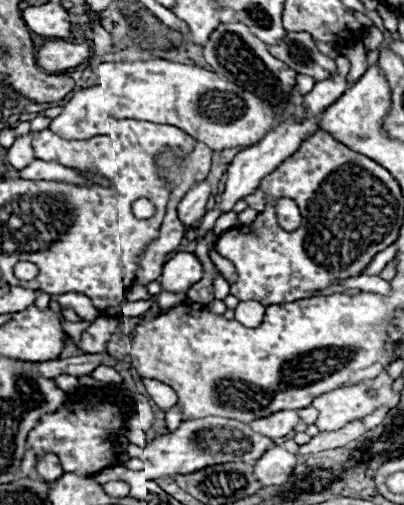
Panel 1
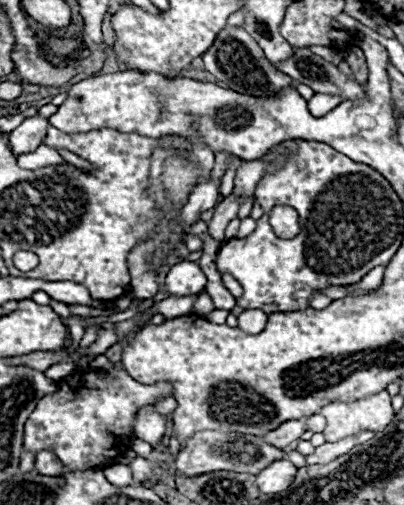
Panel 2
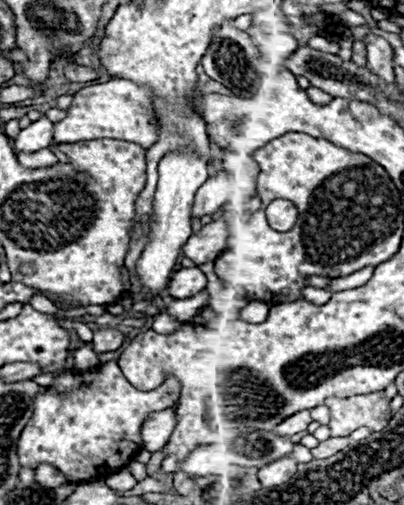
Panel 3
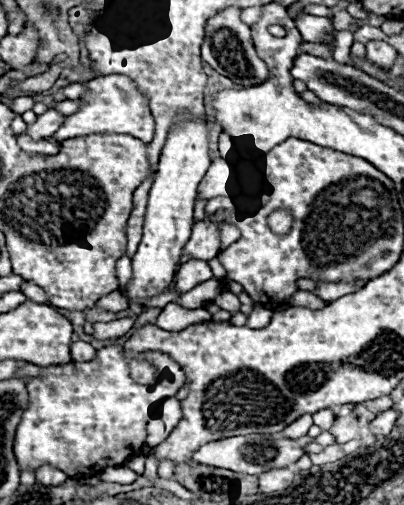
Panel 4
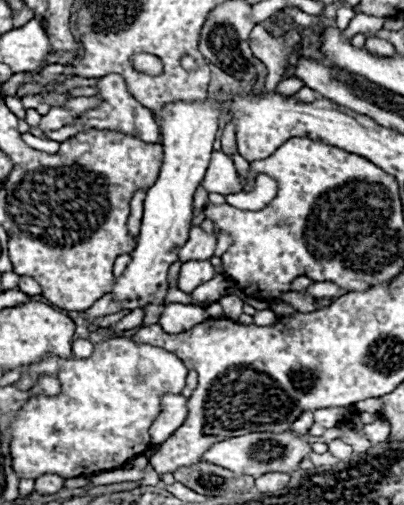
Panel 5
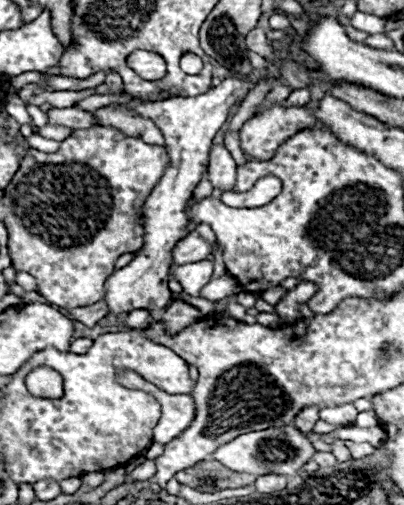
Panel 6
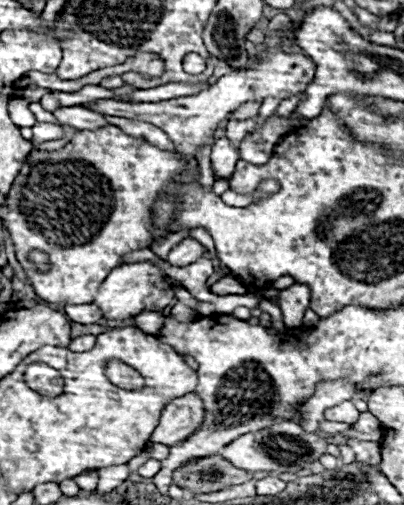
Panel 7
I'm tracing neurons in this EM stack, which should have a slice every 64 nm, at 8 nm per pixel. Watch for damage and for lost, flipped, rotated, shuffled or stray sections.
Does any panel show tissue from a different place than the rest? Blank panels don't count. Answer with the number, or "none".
none

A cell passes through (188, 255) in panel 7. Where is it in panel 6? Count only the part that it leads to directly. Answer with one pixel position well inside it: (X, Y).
(194, 248)

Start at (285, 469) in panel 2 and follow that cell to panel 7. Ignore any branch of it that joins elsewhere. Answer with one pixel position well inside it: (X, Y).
(269, 486)

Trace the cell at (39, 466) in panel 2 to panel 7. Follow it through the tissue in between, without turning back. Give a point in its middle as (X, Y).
(46, 494)

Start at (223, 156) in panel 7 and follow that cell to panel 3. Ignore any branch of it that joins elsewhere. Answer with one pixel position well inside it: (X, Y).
(216, 191)

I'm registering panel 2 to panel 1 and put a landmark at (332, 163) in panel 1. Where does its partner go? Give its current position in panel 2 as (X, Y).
(334, 173)

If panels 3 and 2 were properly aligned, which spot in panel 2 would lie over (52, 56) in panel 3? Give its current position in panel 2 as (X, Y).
(53, 50)

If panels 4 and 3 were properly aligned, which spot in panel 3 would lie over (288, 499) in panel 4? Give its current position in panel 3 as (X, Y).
(289, 493)

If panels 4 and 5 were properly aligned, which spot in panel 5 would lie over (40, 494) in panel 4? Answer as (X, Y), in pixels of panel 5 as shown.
(40, 494)

